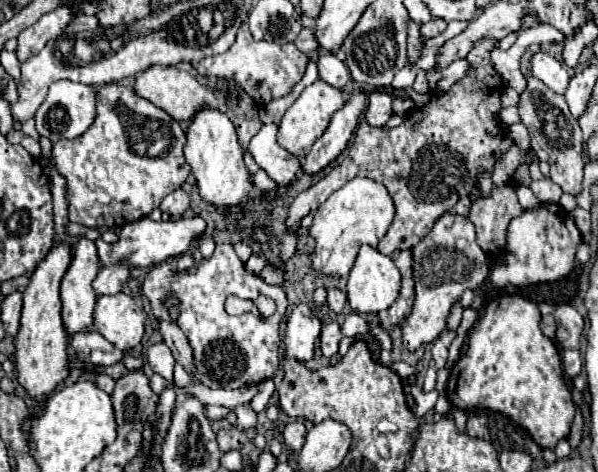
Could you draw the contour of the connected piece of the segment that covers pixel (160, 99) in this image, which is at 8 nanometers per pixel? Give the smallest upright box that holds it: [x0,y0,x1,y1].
[133,65,261,147]

